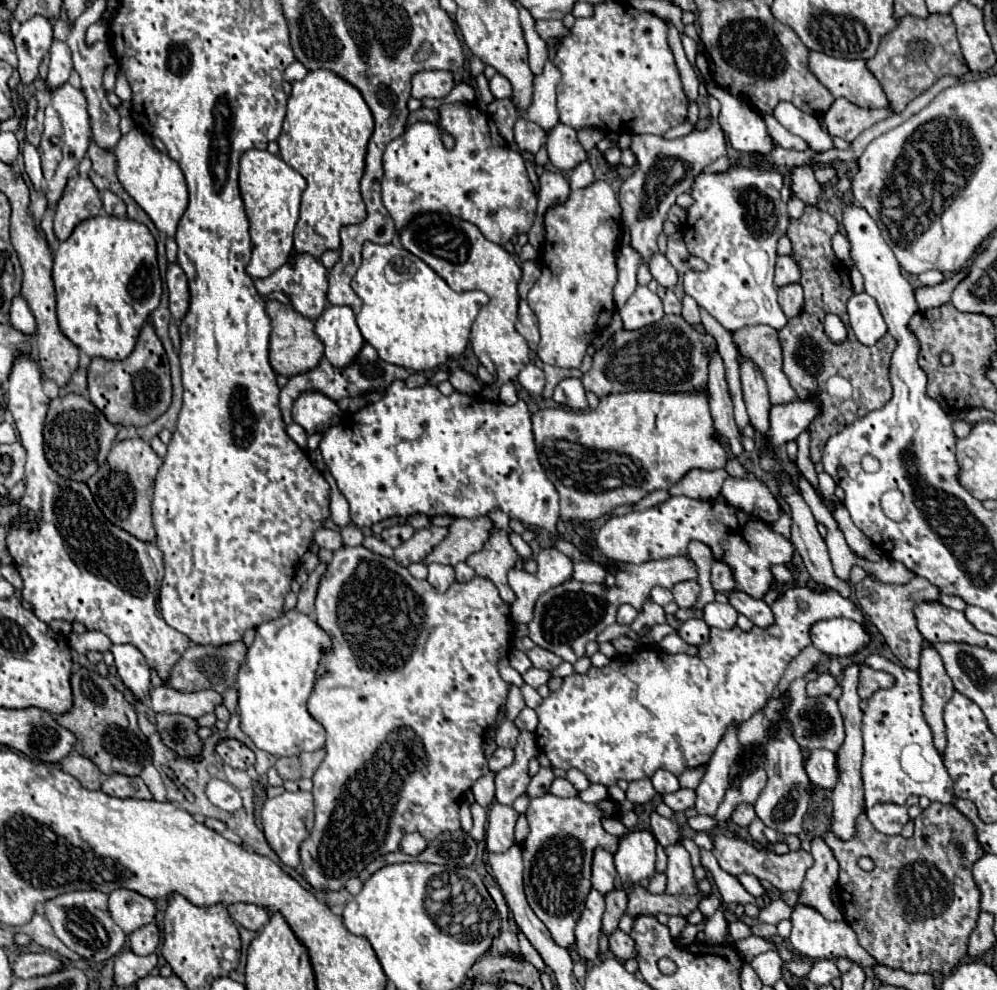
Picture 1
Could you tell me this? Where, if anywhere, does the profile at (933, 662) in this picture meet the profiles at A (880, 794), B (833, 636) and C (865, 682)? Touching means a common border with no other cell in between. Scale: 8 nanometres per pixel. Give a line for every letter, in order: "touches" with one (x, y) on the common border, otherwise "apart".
A: touches (924, 715)
B: apart
C: apart

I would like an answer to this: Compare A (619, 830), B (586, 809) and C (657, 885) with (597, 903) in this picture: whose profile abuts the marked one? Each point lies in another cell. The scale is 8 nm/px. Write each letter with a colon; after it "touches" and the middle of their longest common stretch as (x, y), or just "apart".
A: apart
B: touches (579, 916)
C: apart

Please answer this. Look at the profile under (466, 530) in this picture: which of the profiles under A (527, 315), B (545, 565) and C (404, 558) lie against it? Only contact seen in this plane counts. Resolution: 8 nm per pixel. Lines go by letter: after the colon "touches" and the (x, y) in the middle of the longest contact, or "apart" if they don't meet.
A: apart
B: apart
C: touches (437, 544)

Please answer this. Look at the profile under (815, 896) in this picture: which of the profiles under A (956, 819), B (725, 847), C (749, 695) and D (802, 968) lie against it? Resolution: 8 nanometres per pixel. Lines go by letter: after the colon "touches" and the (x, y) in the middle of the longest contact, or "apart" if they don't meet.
A: touches (835, 857)
B: touches (806, 869)
C: apart
D: apart

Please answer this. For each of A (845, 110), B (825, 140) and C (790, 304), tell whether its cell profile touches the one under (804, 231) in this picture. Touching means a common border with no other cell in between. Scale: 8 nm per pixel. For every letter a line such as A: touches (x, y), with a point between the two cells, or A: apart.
A: apart
B: apart
C: touches (803, 300)

